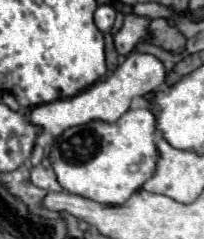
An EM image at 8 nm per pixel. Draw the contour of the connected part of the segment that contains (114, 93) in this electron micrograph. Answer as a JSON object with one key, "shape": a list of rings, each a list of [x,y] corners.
{"shape":[[[132,51],[122,65],[116,67],[116,71],[94,83],[92,87],[88,87],[86,91],[74,95],[74,97],[68,97],[68,99],[60,99],[60,101],[52,101],[52,103],[46,103],[46,105],[40,105],[36,107],[32,113],[30,113],[30,121],[34,125],[40,125],[44,131],[52,133],[54,137],[60,135],[64,129],[72,127],[72,125],[84,125],[88,121],[118,121],[130,107],[130,101],[134,97],[140,97],[140,95],[146,95],[150,91],[156,91],[162,87],[164,83],[164,77],[166,77],[166,69],[162,65],[162,61],[150,53],[140,53],[140,51]]]}

